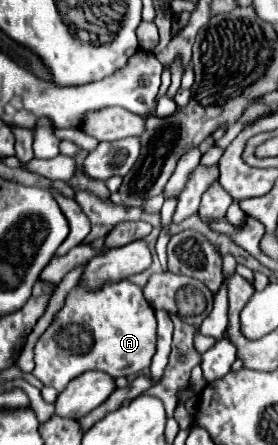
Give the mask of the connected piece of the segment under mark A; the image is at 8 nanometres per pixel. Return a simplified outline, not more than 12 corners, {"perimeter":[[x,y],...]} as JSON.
{"perimeter":[[130,280],[72,288],[34,346],[58,392],[146,370],[156,314]]}

